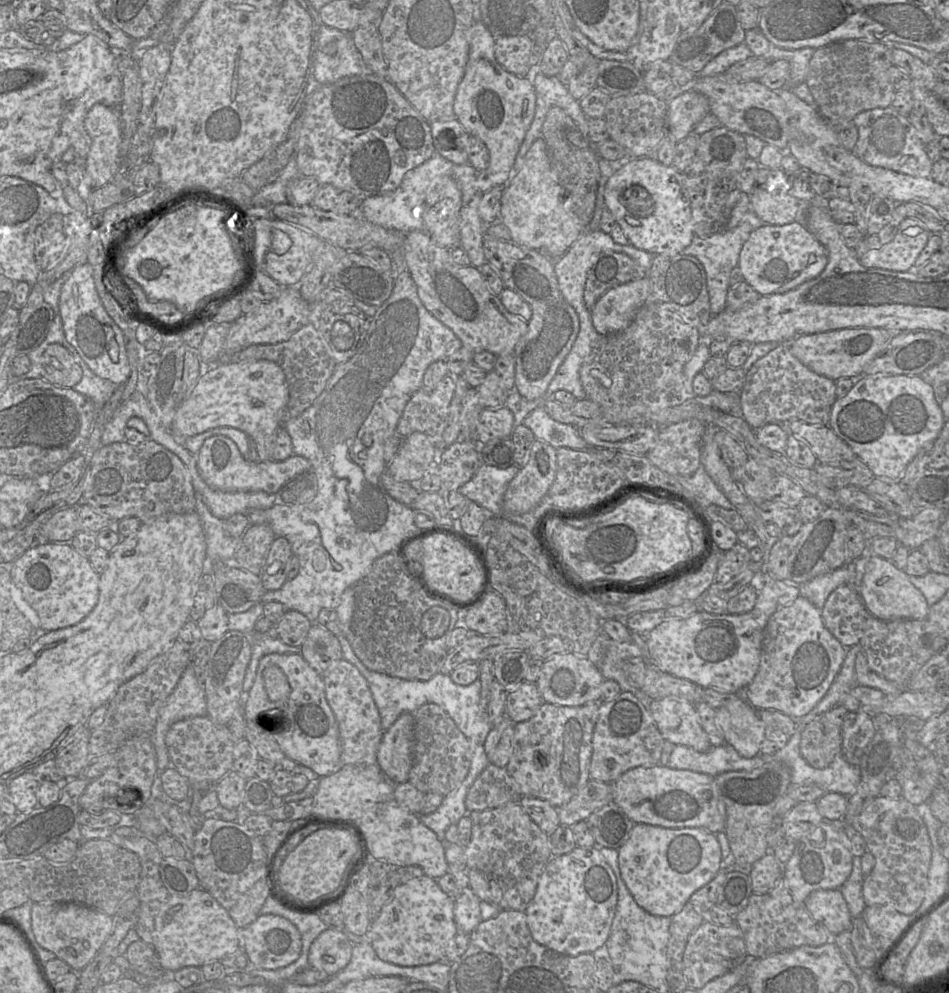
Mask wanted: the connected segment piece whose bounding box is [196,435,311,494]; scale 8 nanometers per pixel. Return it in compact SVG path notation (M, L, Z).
M223 435L207 438L196 455L197 469L208 486L222 491L264 491L277 494L296 476L311 470L308 459L292 455L284 461L249 462L241 455L235 442Z

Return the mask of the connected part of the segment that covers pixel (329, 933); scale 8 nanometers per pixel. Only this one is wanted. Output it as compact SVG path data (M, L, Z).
M329 928L312 942L308 952L309 966L334 976L350 962L353 945L344 931Z

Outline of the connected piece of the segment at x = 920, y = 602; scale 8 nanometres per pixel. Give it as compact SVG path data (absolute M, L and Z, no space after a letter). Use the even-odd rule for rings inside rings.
M867 554L859 596L867 611L882 621L927 619L930 608L922 592L911 583L910 576L904 570L874 554Z

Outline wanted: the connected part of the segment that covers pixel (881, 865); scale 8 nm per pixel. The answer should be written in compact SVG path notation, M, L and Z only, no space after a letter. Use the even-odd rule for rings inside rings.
M878 796L850 826L864 838L867 851L875 858L875 865L863 883L866 906L890 906L904 915L916 912L926 894L931 864L931 842L919 808L902 797Z

